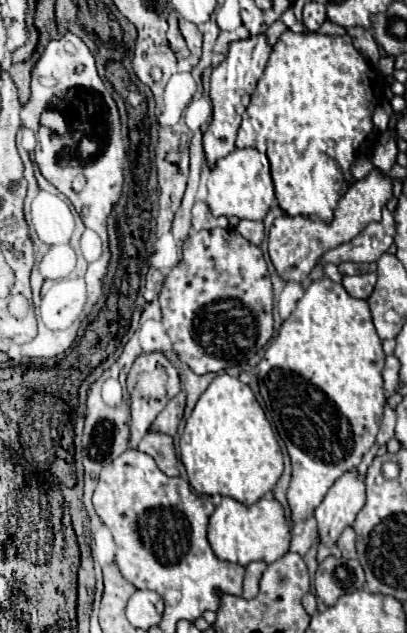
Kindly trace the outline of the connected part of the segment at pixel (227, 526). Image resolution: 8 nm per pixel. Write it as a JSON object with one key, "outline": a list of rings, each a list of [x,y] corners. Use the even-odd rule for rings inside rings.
{"outline":[[[222,497],[220,505],[210,515],[208,541],[214,555],[222,561],[248,565],[252,561],[274,563],[288,553],[290,529],[284,519],[284,509],[276,499],[260,499],[258,503],[246,507],[232,497]]]}

